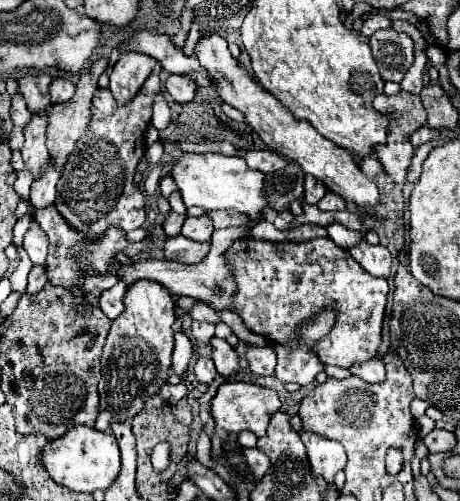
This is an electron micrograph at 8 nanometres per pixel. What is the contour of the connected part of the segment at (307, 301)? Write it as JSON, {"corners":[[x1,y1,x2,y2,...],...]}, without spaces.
{"corners":[[242,237,234,241,226,255,238,283,234,311,244,319,252,333,258,333,272,343,296,347,296,327,324,307,336,305,340,311,340,333,330,333,314,347,320,361,348,369,352,363,364,363,376,357,382,343,388,283,386,279,368,275,352,255,338,247,330,237,318,237,304,243,270,243]]}

